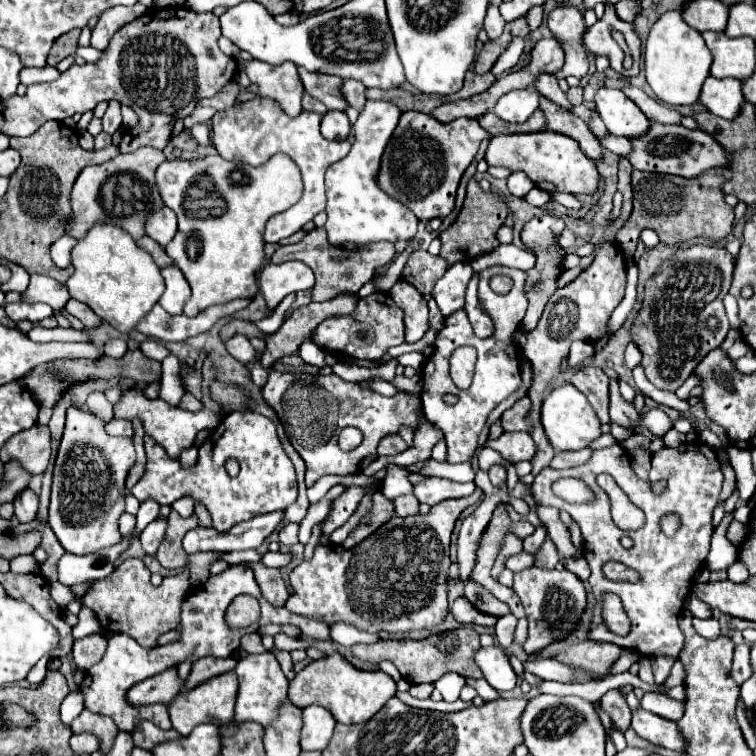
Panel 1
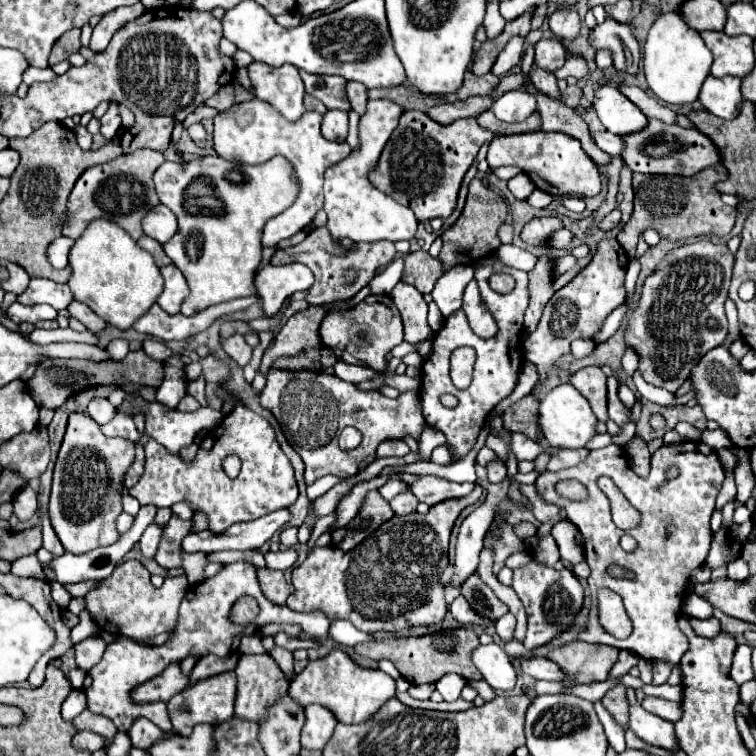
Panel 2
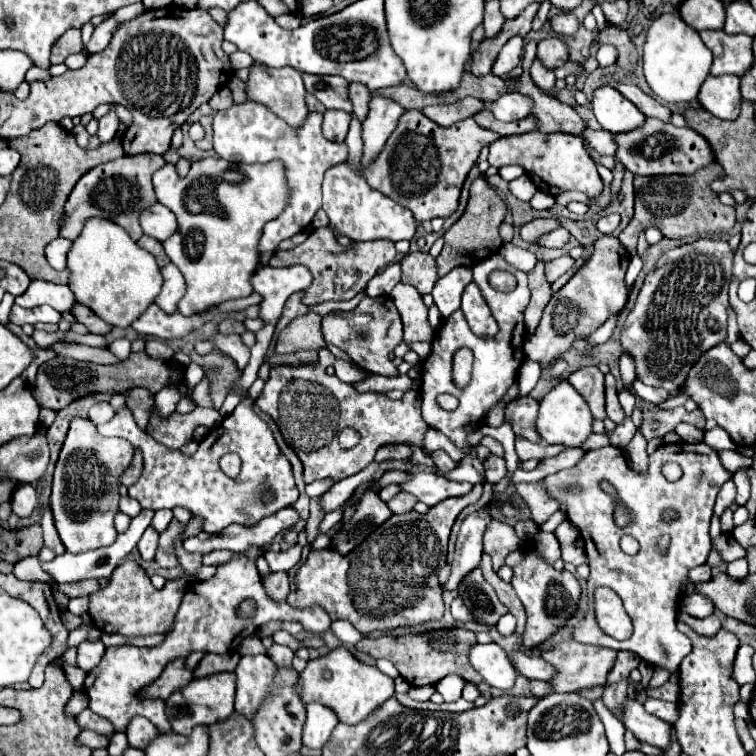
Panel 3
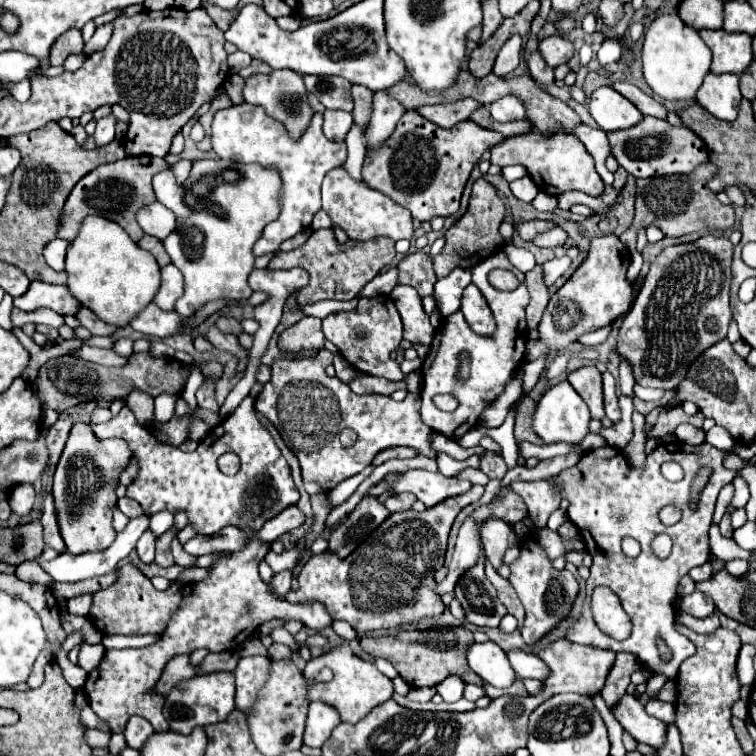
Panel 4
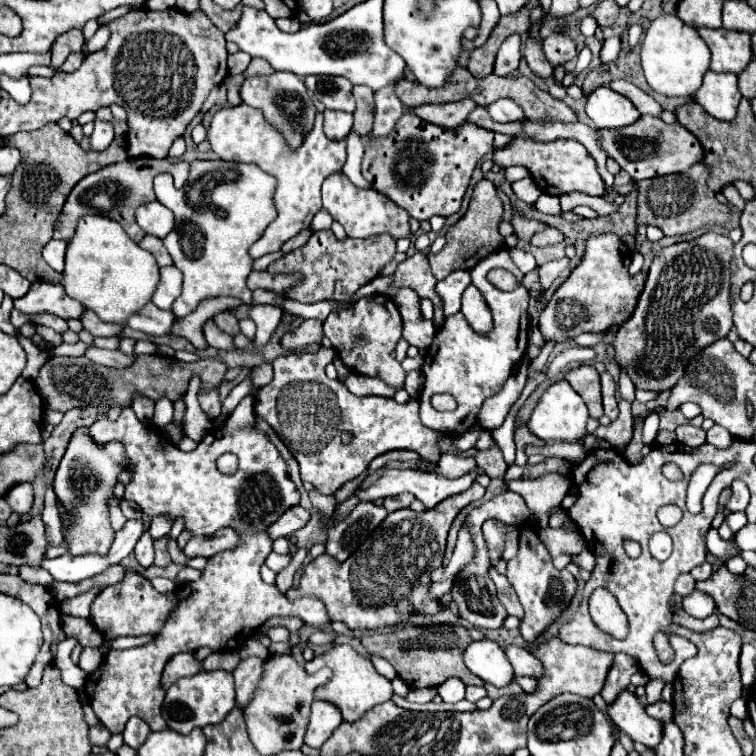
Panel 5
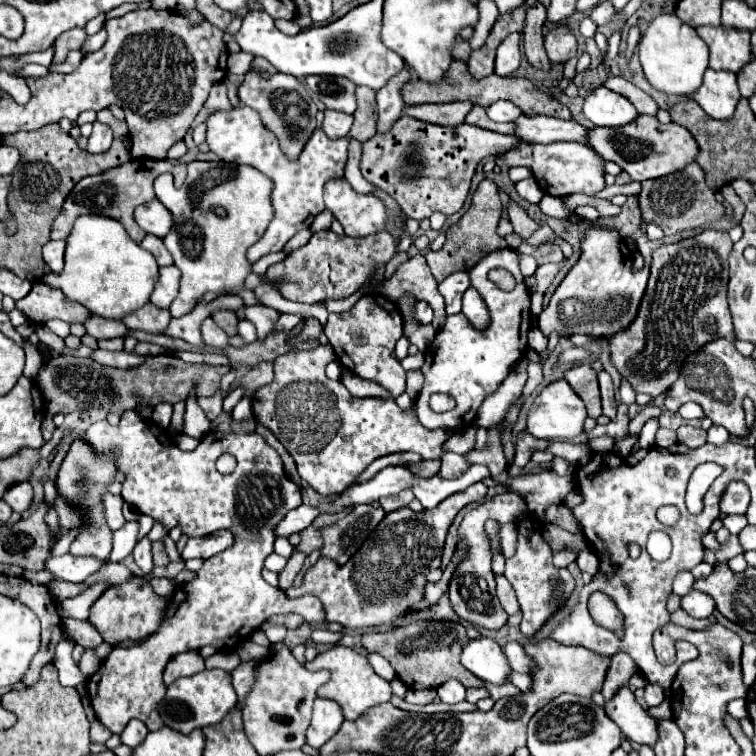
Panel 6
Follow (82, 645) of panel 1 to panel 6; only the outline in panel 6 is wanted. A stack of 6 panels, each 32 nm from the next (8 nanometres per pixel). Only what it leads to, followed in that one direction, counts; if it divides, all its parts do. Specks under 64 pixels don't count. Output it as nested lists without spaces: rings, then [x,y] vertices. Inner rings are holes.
[[[88,648],[88,650],[84,650],[78,666],[80,666],[80,670],[84,672],[84,676],[90,678],[90,676],[100,668],[100,658],[96,656],[96,652],[94,652],[92,648]]]

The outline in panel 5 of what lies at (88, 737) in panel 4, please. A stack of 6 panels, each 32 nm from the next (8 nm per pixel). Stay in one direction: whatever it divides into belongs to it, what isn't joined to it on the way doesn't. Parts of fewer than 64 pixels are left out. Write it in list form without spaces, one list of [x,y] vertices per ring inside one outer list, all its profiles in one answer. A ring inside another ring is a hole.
[[[92,726],[88,730],[88,740],[92,746],[106,746],[106,742],[110,740],[110,732],[104,726]]]

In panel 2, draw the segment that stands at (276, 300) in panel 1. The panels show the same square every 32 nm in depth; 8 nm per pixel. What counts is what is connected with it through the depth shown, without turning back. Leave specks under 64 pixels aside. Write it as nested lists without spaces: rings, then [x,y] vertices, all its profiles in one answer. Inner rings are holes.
[[[284,264],[284,266],[264,266],[258,270],[256,290],[264,300],[266,316],[274,316],[286,296],[292,296],[298,290],[308,290],[314,284],[312,270],[304,264]]]

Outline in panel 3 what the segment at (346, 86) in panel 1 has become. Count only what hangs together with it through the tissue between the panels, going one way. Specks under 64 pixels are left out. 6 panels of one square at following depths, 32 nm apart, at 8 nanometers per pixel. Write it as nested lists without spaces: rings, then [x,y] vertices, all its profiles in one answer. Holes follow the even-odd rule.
[[[352,82],[350,88],[348,88],[348,92],[350,92],[352,106],[354,106],[352,112],[354,112],[360,120],[364,120],[366,114],[368,114],[368,102],[370,102],[368,88],[364,88],[364,84],[356,84],[356,82]]]

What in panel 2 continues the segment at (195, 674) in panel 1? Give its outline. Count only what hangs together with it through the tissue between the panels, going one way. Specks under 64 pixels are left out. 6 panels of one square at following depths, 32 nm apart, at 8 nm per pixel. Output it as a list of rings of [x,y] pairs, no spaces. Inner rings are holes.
[[[232,654],[232,656],[226,656],[226,658],[218,658],[218,656],[202,656],[194,670],[190,672],[190,684],[196,684],[204,678],[210,678],[214,674],[222,674],[222,672],[228,672],[228,670],[234,670],[238,664],[238,654]]]

